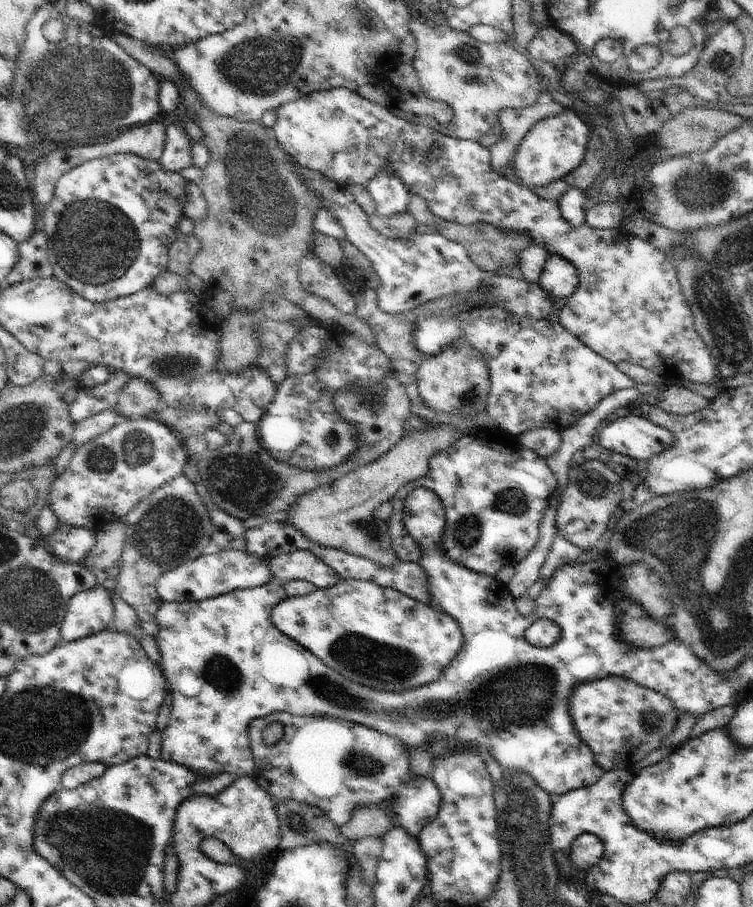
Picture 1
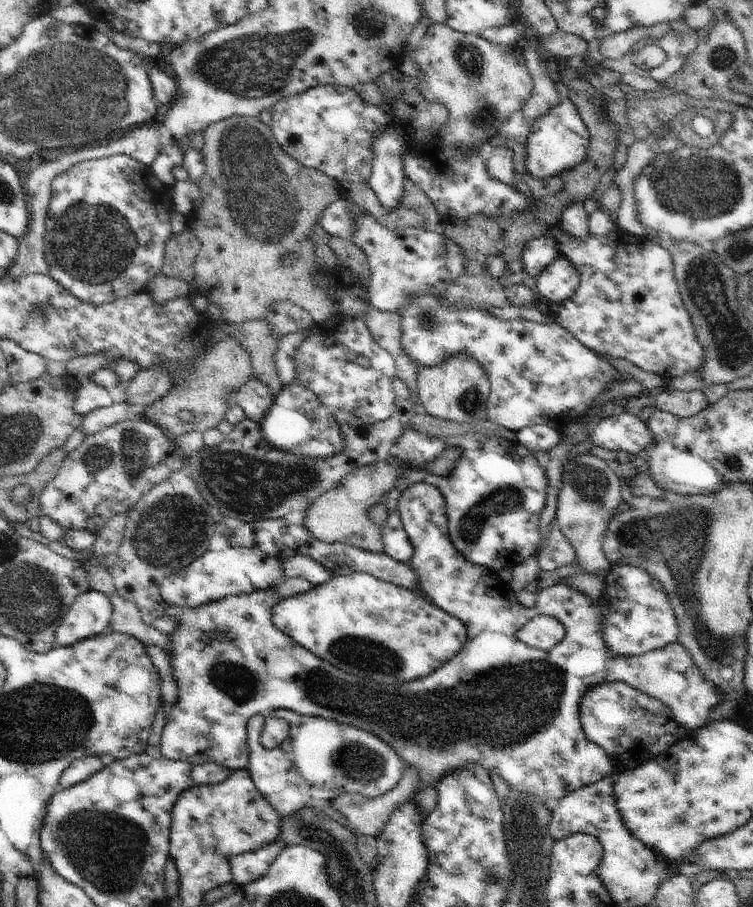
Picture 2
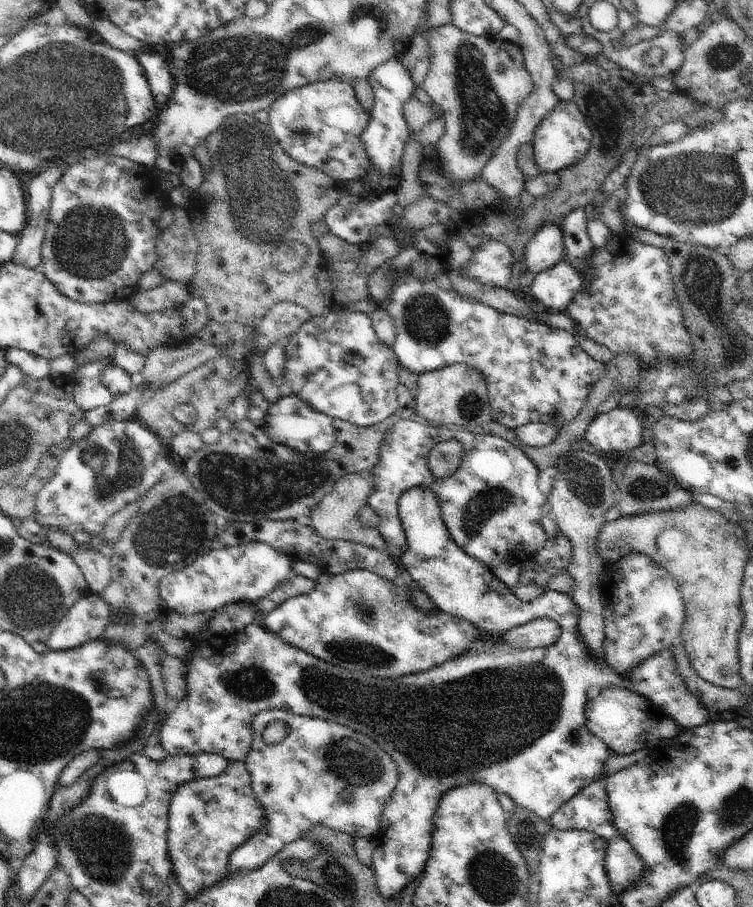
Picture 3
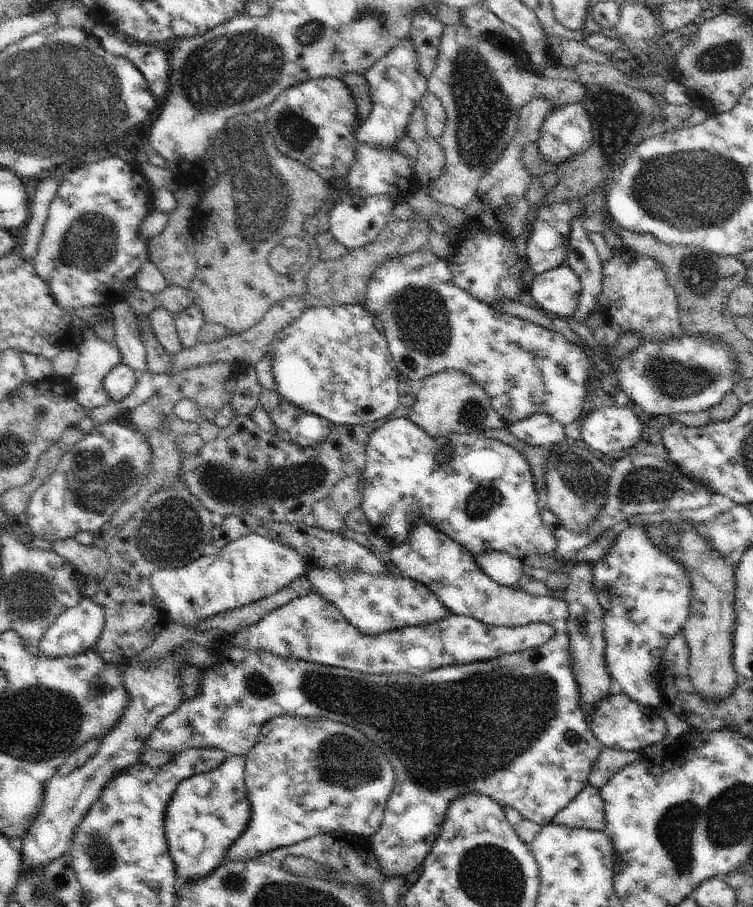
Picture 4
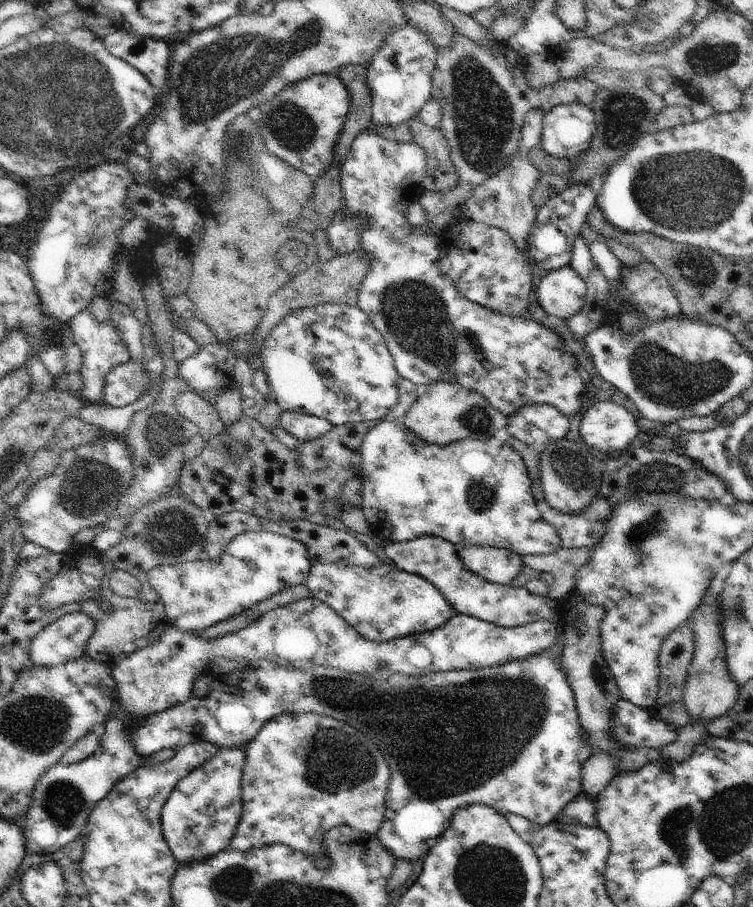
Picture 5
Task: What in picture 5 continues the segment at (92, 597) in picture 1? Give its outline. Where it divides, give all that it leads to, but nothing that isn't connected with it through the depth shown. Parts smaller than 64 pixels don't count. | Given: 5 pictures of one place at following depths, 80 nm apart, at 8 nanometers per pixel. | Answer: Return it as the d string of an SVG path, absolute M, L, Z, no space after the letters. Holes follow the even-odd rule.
M82 609L63 614L33 638L30 662L49 667L80 658L86 652L95 626L94 618Z

